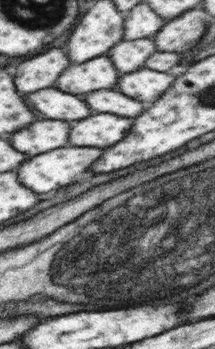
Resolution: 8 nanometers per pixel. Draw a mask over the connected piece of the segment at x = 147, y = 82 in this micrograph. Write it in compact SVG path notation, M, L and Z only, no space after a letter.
M142 68L134 74L122 76L122 94L134 94L140 102L156 102L176 79L177 74L158 72L150 68Z

